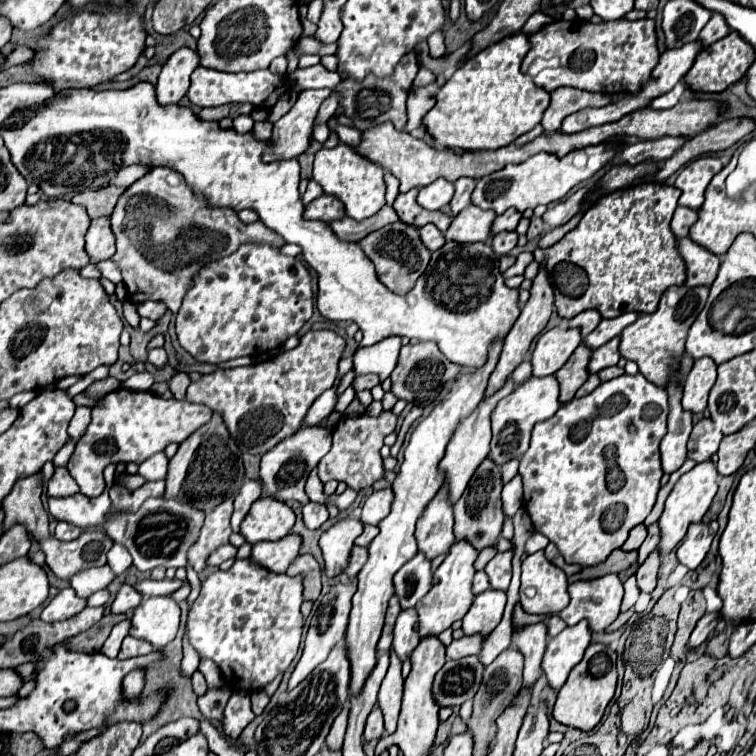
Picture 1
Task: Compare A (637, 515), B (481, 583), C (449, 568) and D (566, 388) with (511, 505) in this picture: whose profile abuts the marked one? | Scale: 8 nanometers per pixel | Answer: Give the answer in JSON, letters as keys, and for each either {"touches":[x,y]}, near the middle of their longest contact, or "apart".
{"A":{"touches":[522,489]},"B":"apart","C":"apart","D":"apart"}

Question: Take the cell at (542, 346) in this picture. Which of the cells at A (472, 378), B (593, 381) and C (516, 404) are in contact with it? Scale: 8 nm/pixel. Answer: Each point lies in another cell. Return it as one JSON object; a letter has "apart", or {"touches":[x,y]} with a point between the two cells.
{"A":"apart","B":"apart","C":{"touches":[543,376]}}

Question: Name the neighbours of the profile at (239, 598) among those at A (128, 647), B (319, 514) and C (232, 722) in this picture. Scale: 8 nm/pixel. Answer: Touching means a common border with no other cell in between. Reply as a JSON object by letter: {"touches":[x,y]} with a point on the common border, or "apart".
{"A":"apart","B":"apart","C":{"touches":[241,689]}}

